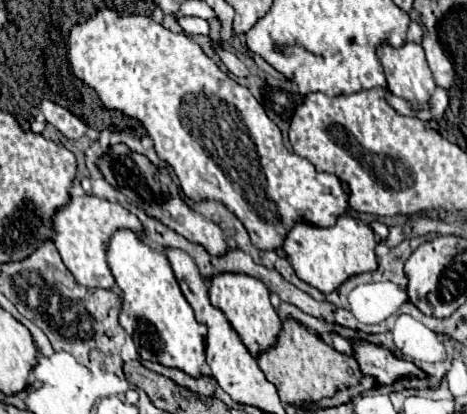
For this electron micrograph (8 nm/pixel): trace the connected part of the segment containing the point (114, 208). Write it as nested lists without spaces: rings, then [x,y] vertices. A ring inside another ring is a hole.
[[[81,195],[73,197],[71,203],[55,213],[55,235],[53,243],[57,251],[63,257],[63,263],[73,273],[75,281],[85,287],[99,287],[99,289],[111,289],[115,285],[113,273],[107,263],[107,243],[113,235],[113,231],[129,229],[141,237],[145,237],[145,229],[137,215],[129,213],[119,203],[111,203],[107,199],[99,199],[95,195]]]

